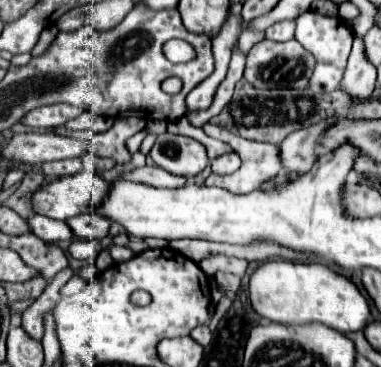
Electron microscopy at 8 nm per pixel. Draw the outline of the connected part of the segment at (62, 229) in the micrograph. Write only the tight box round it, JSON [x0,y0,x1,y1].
[25,214,73,242]

